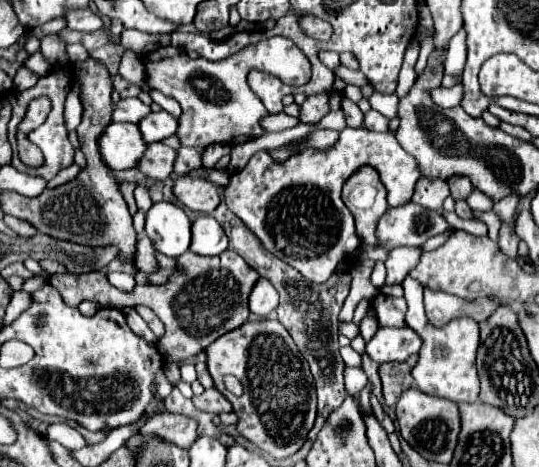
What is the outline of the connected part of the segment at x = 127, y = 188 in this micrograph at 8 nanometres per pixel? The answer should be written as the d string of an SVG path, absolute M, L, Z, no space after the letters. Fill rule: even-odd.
M121 180L119 182L119 192L125 196L125 202L127 202L131 214L137 212L137 206L135 206L135 200L133 200L133 190L135 190L135 184L133 182L127 182L127 180Z

